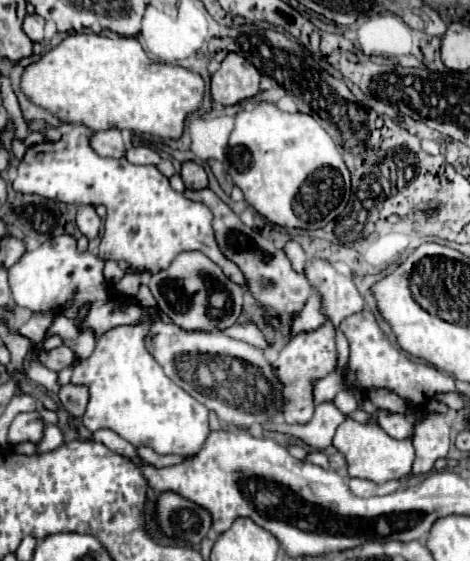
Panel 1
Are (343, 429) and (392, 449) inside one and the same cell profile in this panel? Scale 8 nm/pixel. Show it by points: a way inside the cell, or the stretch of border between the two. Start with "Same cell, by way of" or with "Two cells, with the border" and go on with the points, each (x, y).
Same cell, by way of (370, 435)

